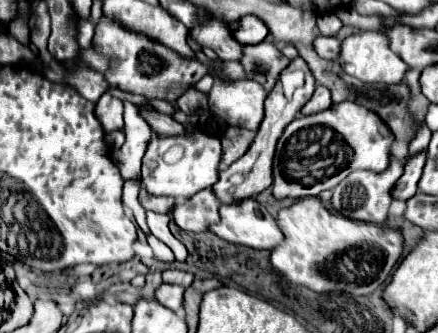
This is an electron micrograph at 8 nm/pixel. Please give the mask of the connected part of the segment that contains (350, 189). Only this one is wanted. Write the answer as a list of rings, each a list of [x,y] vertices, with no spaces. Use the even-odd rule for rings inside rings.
[[[391,156],[391,162],[387,166],[387,170],[383,172],[371,172],[371,170],[357,170],[353,174],[349,174],[343,182],[339,182],[333,188],[333,198],[331,204],[337,212],[341,212],[347,218],[353,220],[361,220],[361,222],[371,222],[371,224],[383,224],[387,218],[387,210],[391,204],[391,196],[389,190],[391,186],[397,182],[397,178],[403,174],[403,164],[405,160],[399,160],[395,156]]]

